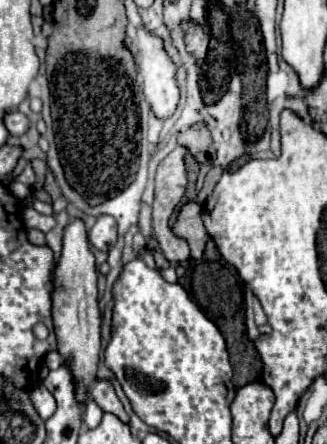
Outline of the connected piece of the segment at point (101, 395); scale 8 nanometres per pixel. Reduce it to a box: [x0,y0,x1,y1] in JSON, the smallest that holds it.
[90,381,128,423]

